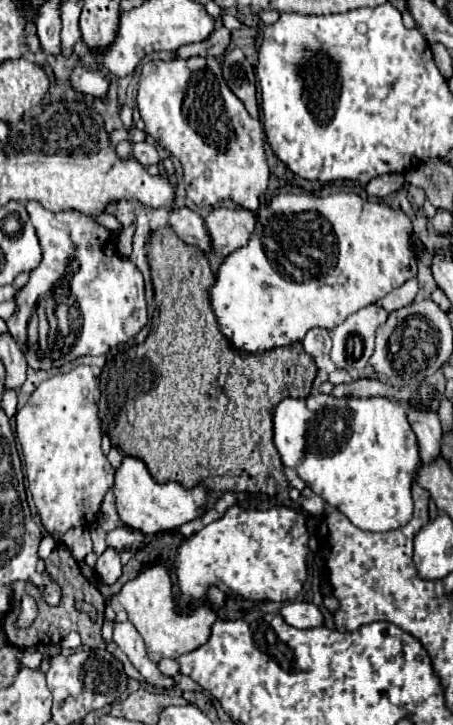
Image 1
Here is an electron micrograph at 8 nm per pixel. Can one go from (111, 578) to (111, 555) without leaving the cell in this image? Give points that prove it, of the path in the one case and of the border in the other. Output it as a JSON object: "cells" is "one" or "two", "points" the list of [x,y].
{"cells":"one","points":[[112,567]]}

